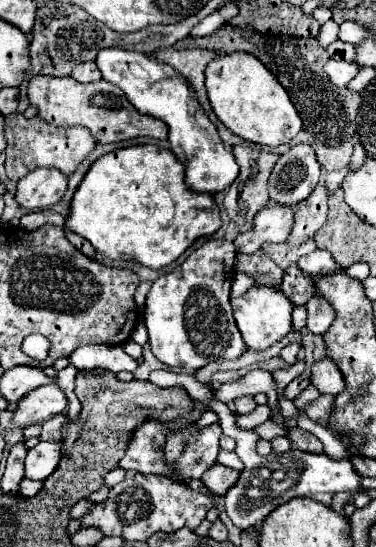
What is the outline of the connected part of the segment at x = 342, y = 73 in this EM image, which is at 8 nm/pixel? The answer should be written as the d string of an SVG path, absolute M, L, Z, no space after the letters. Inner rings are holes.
M329 60L325 64L325 72L331 78L335 86L347 86L359 72L357 64L353 62L343 62L343 60Z

